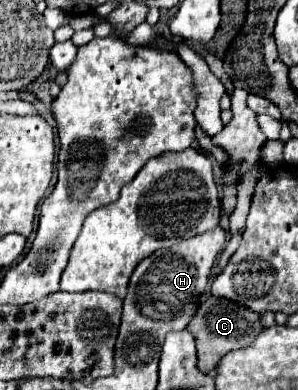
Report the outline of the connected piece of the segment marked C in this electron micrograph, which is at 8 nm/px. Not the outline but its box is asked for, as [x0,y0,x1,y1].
[188,296,264,372]

